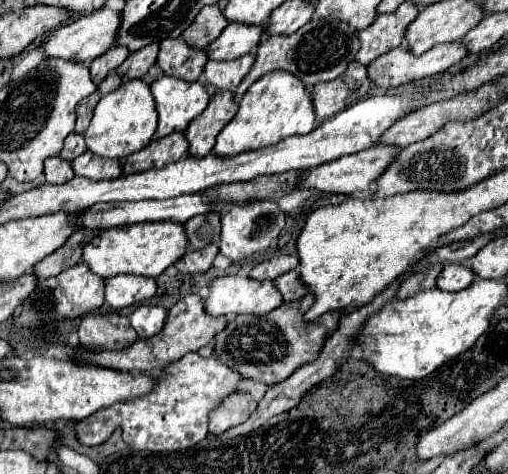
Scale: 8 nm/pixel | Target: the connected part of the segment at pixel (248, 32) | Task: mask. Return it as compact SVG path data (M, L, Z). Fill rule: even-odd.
M229 23L225 27L225 31L219 35L219 39L215 39L209 45L209 49L207 49L209 59L227 61L227 59L241 57L241 55L249 53L253 47L257 47L261 43L263 35L265 35L265 25Z

